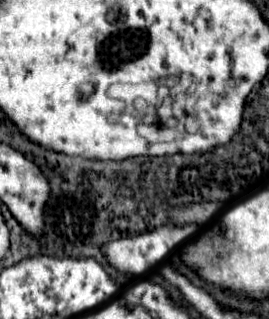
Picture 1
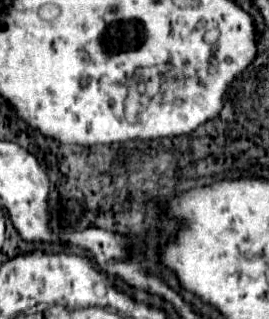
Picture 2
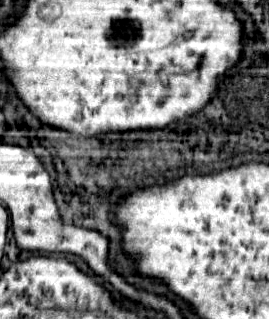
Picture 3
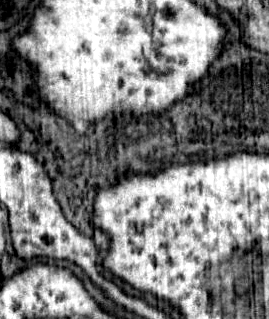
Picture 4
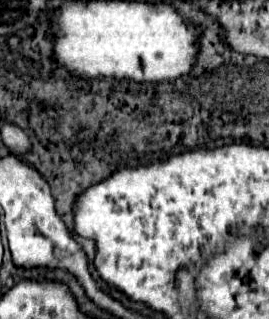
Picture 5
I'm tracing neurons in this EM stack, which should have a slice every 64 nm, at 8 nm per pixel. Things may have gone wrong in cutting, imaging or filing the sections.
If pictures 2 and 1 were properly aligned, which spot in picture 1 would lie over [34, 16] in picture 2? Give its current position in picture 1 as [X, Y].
[38, 22]

